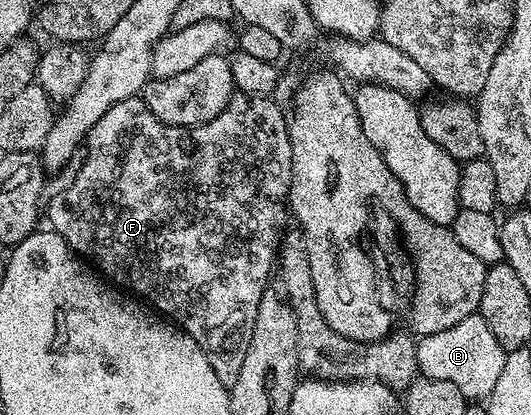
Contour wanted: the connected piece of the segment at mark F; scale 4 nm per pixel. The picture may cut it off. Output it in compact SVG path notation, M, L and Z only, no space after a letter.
M235 93L224 112L216 116L216 120L199 126L169 126L152 116L148 104L141 96L120 100L120 104L108 108L108 112L104 112L104 116L96 120L89 138L84 143L86 159L83 160L82 167L75 172L70 187L50 202L49 229L64 236L66 243L83 259L93 263L115 287L125 288L131 295L145 300L157 313L177 324L188 336L192 336L192 340L196 340L196 344L200 344L200 348L208 356L208 364L212 364L212 372L216 372L220 384L227 388L236 384L236 376L240 376L240 367L244 364L244 356L252 340L252 324L256 324L258 305L262 294L268 288L269 282L266 281L270 278L270 269L273 266L275 269L276 266L276 255L284 237L282 225L285 224L286 218L288 222L292 144L288 118L285 113L282 115L281 109L283 110L283 107L273 97L261 98Z

